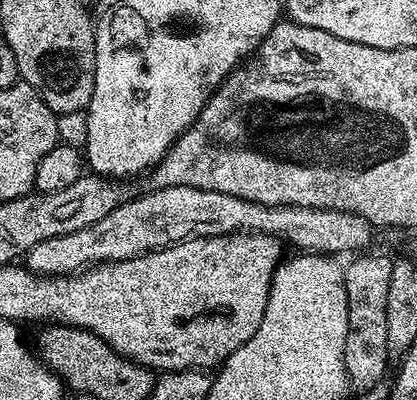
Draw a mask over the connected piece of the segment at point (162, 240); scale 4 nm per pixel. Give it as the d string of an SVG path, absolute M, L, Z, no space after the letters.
M165 186L164 188L152 188L144 191L144 196L139 194L132 195L131 199L126 200L121 206L117 206L117 210L109 210L109 214L105 214L105 218L93 222L93 226L85 226L85 230L73 230L73 234L61 234L53 238L45 238L45 242L37 242L37 246L33 246L33 250L29 250L25 257L26 267L30 268L36 276L70 276L76 272L81 272L85 268L90 268L96 264L108 264L110 260L128 260L129 258L137 258L144 256L147 252L156 252L162 248L167 248L170 244L179 244L182 240L189 240L192 236L230 236L233 232L264 232L270 236L277 236L280 240L288 245L293 244L295 249L302 250L307 254L322 254L332 258L338 257L338 252L351 252L350 254L359 254L371 244L371 232L373 226L365 218L361 218L355 214L342 212L341 210L321 210L320 208L306 208L305 206L265 206L249 202L245 198L237 198L233 194L221 194L217 190L197 190L193 186Z

